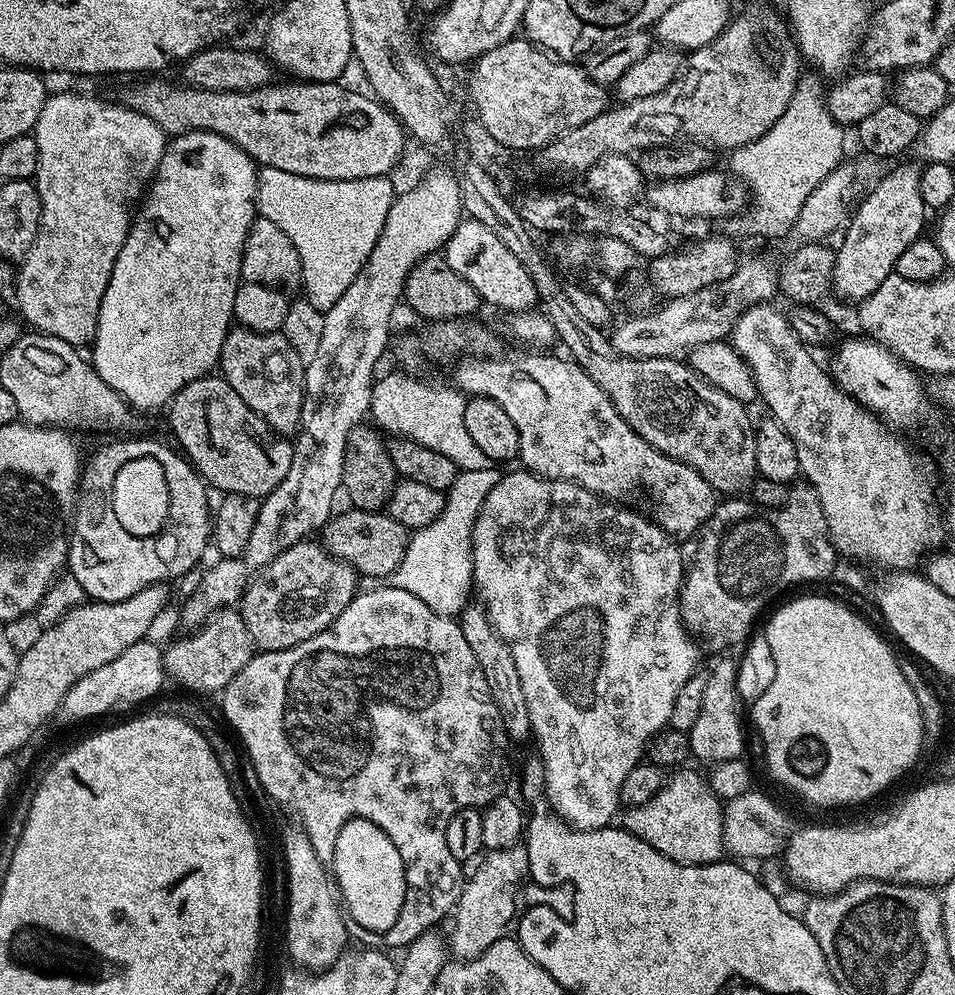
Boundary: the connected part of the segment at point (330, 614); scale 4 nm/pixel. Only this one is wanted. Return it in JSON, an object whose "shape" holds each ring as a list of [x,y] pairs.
{"shape":[[[305,538],[282,550],[274,562],[249,579],[238,601],[240,617],[246,622],[253,645],[262,652],[277,652],[326,630],[346,610],[358,591],[358,574],[346,562],[334,558],[323,543]]]}

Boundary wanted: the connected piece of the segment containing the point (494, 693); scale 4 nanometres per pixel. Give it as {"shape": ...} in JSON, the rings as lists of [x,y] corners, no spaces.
{"shape":[[[479,602],[469,603],[460,611],[458,623],[470,650],[474,650],[474,658],[478,658],[478,666],[482,666],[482,674],[486,678],[486,686],[490,686],[490,698],[494,706],[498,706],[498,714],[502,714],[502,726],[508,731],[508,739],[513,745],[529,739],[530,709],[526,706],[526,697],[522,695],[522,681],[518,678],[518,666],[514,666],[514,654],[510,654],[510,646],[502,642],[500,635],[494,630],[484,605]]]}

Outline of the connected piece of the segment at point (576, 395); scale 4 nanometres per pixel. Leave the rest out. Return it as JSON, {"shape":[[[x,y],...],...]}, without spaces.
{"shape":[[[532,354],[536,356],[528,356],[525,360],[484,360],[488,358],[464,358],[455,365],[456,380],[455,387],[469,397],[485,396],[494,402],[498,402],[498,406],[502,406],[502,410],[506,410],[506,414],[510,414],[510,422],[514,422],[514,426],[518,426],[518,438],[520,439],[520,455],[519,463],[527,471],[532,472],[538,477],[545,480],[572,480],[578,486],[582,486],[586,490],[590,490],[595,496],[601,497],[609,502],[624,502],[627,496],[632,496],[635,492],[648,492],[648,496],[652,499],[652,508],[656,511],[654,515],[655,523],[659,524],[663,532],[668,533],[673,538],[681,538],[680,536],[695,537],[703,528],[704,523],[712,517],[712,512],[718,503],[717,493],[710,486],[710,482],[706,482],[706,478],[702,478],[702,474],[698,474],[698,470],[694,470],[690,466],[686,466],[682,462],[678,462],[674,458],[670,458],[666,454],[662,454],[662,450],[654,450],[654,446],[650,446],[650,442],[646,442],[646,438],[642,438],[638,434],[634,434],[634,430],[630,430],[630,426],[626,426],[626,422],[622,418],[622,414],[618,414],[618,410],[614,410],[614,404],[607,397],[606,393],[599,388],[598,383],[590,378],[586,371],[576,364],[571,358],[560,356],[544,356],[548,354]]]}

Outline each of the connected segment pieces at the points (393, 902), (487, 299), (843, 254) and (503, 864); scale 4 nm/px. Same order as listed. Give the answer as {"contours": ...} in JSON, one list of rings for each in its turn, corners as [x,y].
{"contours":[[[[353,816],[344,823],[338,842],[334,842],[330,868],[347,915],[352,916],[365,933],[385,932],[398,922],[400,912],[406,906],[406,874],[402,854],[398,854],[398,846],[394,846],[394,842],[390,842],[388,835],[374,826],[374,822]]],[[[471,218],[461,219],[460,225],[444,245],[442,255],[450,270],[462,274],[462,278],[466,278],[466,282],[470,282],[474,290],[478,290],[485,305],[493,304],[494,307],[501,308],[504,314],[531,312],[537,307],[534,280],[530,278],[522,263],[514,258],[513,251],[505,247],[505,243],[482,222]]],[[[904,164],[901,168],[893,170],[889,176],[878,181],[872,188],[872,193],[861,202],[855,205],[842,235],[839,237],[840,248],[835,249],[836,261],[834,262],[834,274],[832,275],[832,292],[840,295],[844,300],[859,302],[874,294],[886,278],[893,275],[898,257],[902,250],[910,246],[914,241],[921,239],[924,228],[924,215],[926,209],[922,202],[922,190],[920,189],[920,168],[917,165]]],[[[519,843],[513,848],[488,852],[476,866],[465,879],[460,900],[454,909],[456,925],[452,928],[452,940],[450,936],[450,952],[460,962],[478,958],[490,950],[494,942],[505,939],[515,929],[522,912],[520,891],[524,888],[524,880],[526,884],[529,879],[527,847]]]]}

